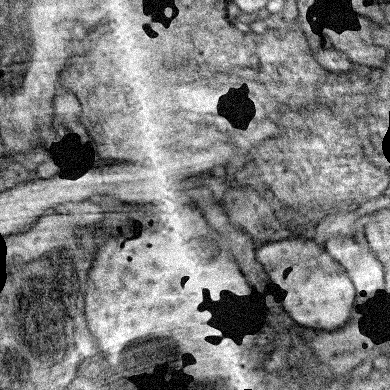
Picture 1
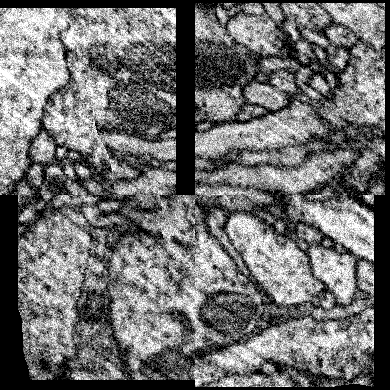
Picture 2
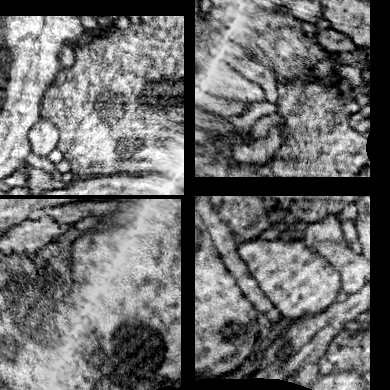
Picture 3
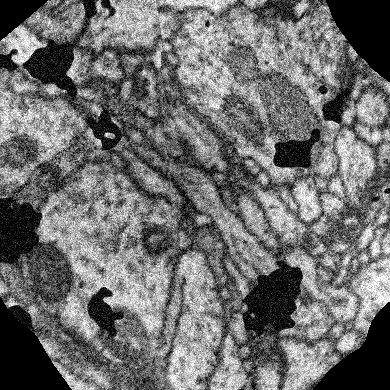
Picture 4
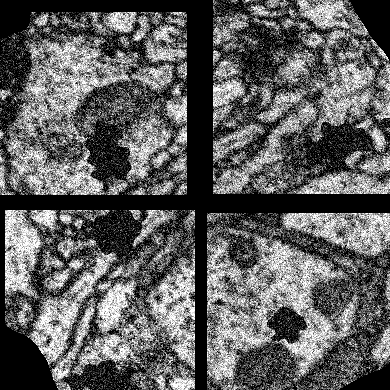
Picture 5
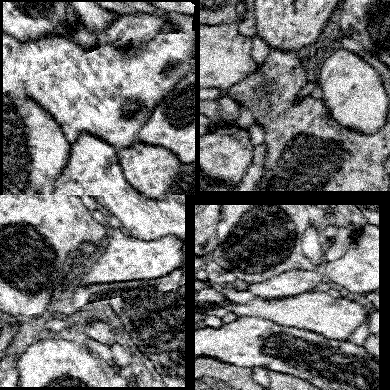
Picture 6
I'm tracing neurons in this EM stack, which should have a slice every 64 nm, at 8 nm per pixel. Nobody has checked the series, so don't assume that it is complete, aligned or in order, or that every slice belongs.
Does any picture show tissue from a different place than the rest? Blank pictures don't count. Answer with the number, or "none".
6

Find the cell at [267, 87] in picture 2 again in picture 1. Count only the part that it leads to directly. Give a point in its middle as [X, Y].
[208, 98]

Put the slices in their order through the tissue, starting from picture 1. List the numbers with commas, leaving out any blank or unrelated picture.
1, 3, 5, 4, 2

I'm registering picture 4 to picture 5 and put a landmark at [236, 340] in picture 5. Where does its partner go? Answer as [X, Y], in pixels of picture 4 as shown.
[74, 239]

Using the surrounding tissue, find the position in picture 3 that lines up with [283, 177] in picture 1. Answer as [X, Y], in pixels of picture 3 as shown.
[279, 152]

